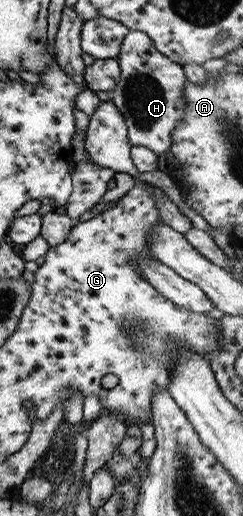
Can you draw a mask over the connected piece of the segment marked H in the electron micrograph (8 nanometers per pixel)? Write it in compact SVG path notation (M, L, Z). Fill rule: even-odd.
M128 30L115 59L119 63L120 74L110 100L121 112L128 142L147 147L159 156L168 151L173 129L183 117L182 91L187 79L182 67L161 55L142 31Z

